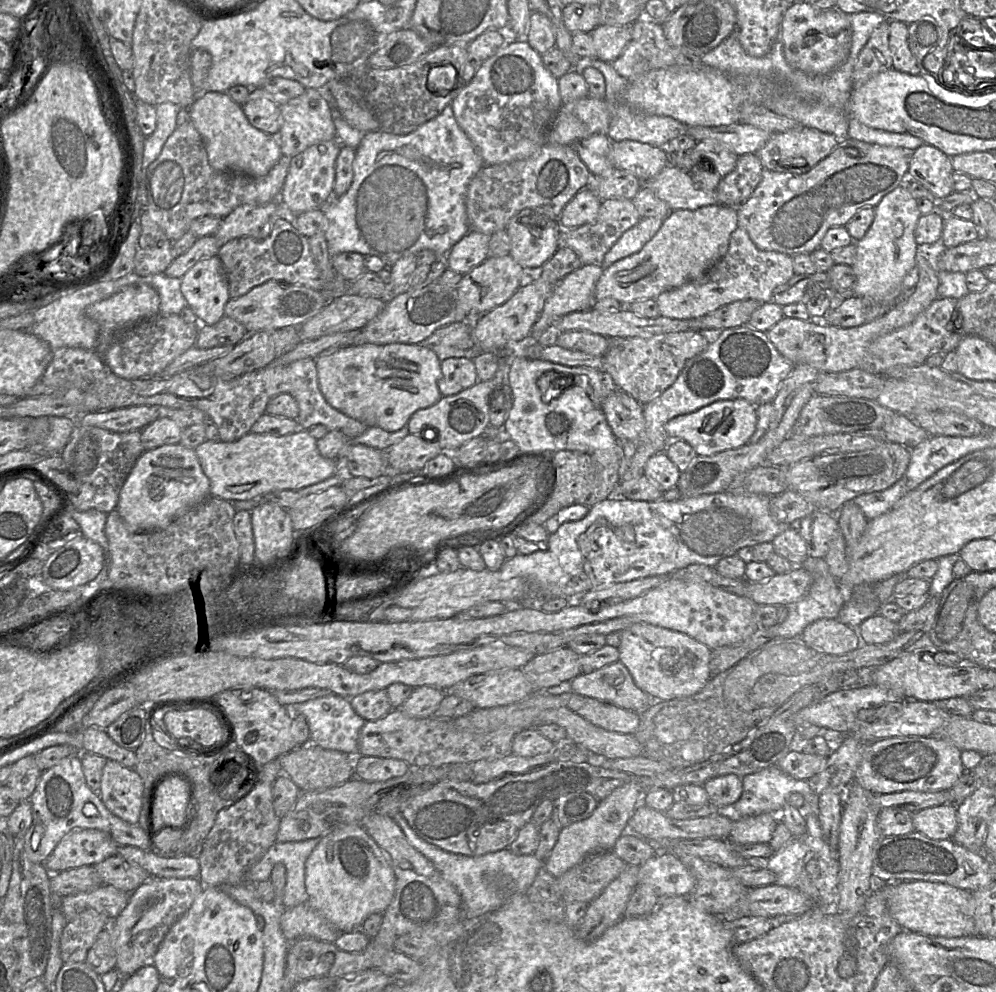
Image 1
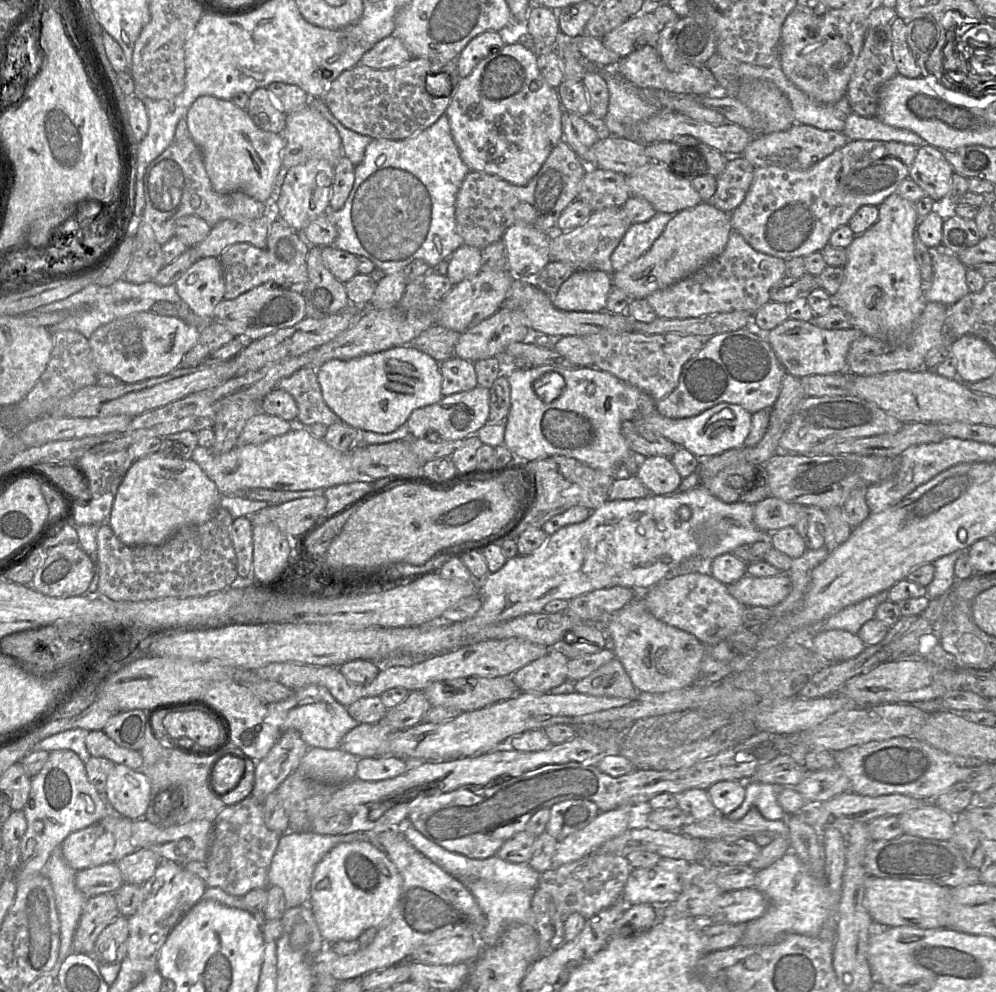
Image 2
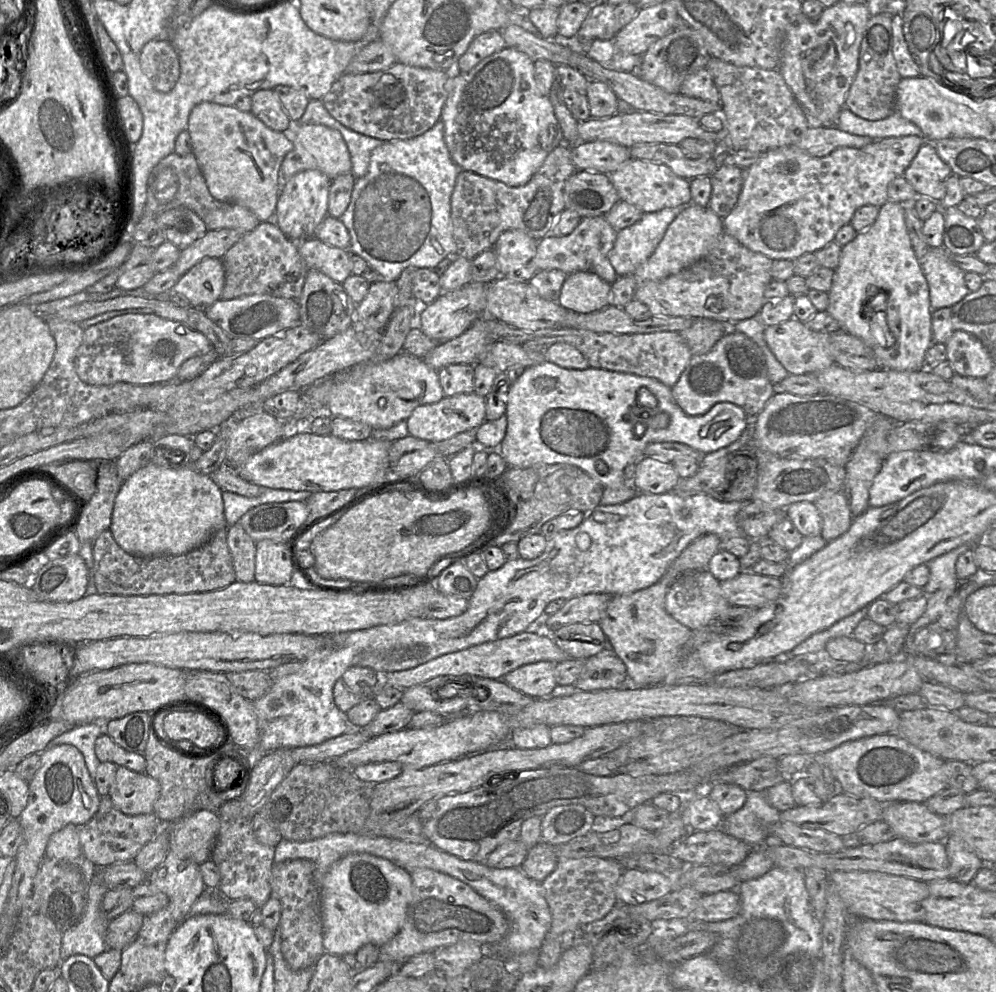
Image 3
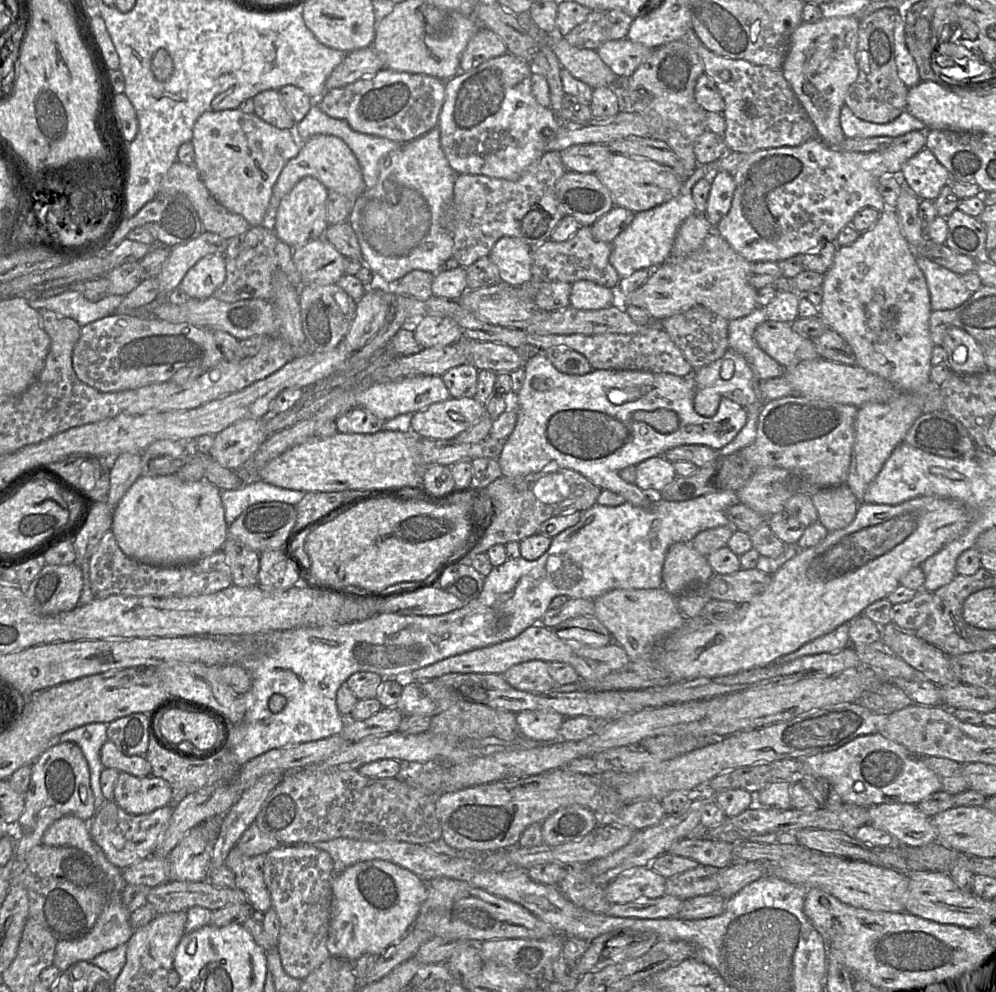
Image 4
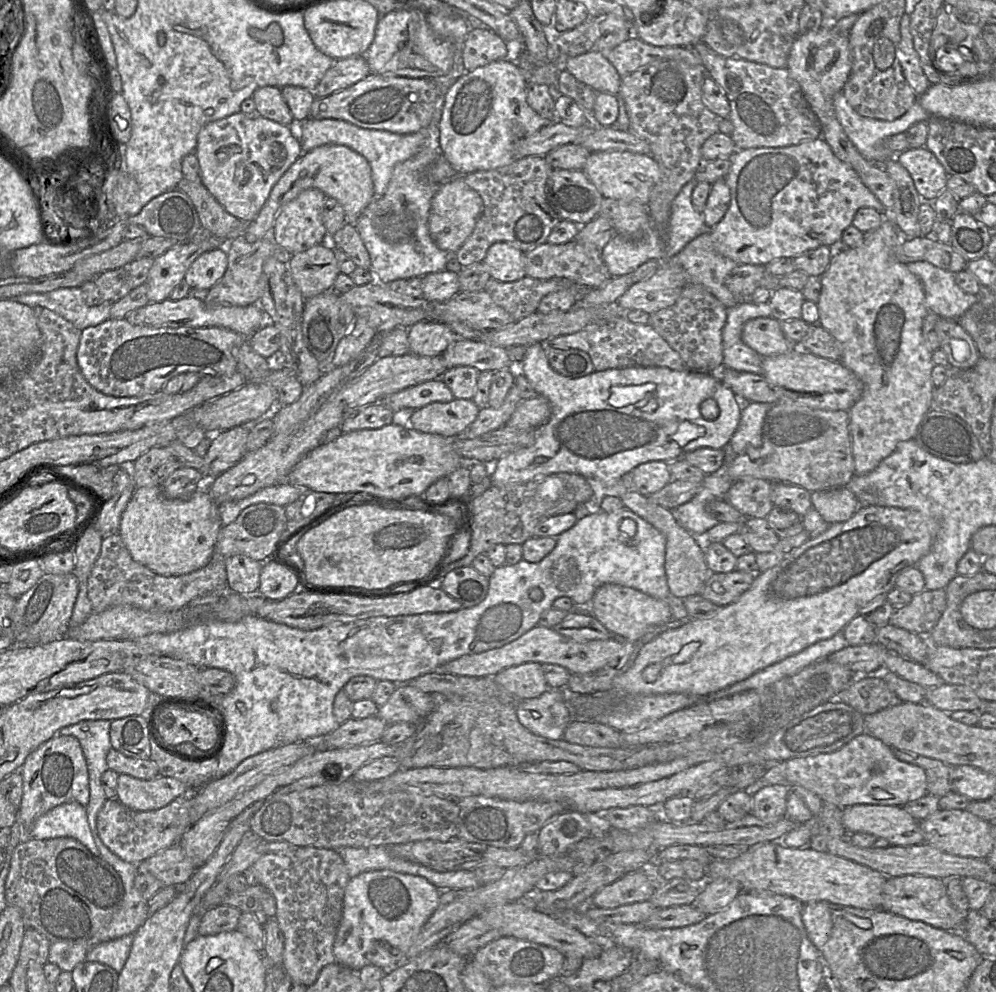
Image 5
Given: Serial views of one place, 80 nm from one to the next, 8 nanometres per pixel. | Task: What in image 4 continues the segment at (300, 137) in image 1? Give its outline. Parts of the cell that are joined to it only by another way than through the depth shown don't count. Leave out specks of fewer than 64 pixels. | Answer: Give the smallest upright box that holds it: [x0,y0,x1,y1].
[267,135,366,224]

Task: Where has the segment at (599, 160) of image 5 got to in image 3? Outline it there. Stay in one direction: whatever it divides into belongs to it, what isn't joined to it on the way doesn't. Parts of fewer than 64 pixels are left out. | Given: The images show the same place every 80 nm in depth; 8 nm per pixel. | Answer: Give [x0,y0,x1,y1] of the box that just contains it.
[609,158,692,213]

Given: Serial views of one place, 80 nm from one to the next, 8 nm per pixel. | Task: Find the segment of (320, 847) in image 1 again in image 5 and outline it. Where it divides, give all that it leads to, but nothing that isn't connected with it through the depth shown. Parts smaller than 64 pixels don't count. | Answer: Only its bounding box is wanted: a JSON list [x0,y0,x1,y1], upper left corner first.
[333,870,441,974]

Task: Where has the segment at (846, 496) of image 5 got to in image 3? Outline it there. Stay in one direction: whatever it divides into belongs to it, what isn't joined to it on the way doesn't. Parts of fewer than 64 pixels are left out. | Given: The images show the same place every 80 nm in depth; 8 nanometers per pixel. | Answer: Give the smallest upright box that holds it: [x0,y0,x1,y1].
[814,491,853,543]

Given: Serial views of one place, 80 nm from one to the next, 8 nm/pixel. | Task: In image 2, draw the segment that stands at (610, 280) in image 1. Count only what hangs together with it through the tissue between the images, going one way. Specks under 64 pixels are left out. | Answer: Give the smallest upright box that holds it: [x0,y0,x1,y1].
[611,202,732,299]

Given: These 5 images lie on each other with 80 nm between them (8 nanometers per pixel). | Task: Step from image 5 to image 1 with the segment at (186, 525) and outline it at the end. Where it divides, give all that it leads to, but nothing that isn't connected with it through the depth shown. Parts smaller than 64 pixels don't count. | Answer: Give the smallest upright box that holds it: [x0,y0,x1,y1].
[117,444,210,533]

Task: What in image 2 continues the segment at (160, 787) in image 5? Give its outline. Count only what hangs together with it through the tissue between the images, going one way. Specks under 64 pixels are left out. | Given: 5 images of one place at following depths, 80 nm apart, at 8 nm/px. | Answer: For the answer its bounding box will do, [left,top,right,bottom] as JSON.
[105,764,151,820]

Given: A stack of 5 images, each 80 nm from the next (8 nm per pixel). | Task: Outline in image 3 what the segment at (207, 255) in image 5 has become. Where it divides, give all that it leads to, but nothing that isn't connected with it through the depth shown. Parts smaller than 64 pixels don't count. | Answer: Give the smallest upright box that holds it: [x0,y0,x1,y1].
[173,258,224,309]

